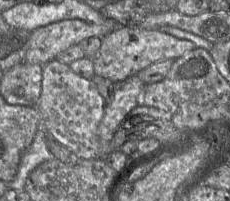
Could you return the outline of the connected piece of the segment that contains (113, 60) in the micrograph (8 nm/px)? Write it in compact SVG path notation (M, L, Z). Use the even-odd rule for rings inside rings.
M118 25L101 38L101 46L92 59L94 73L95 76L103 77L113 82L123 81L155 62L165 59L176 60L195 48L195 44L190 40L176 38L159 29Z

